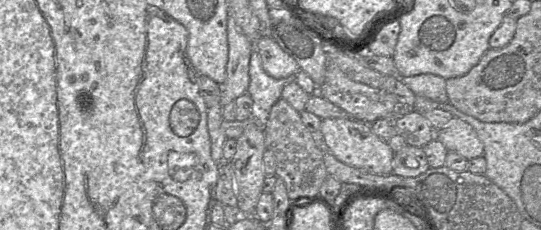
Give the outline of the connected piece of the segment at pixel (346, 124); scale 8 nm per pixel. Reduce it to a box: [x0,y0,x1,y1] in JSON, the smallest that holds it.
[320,118,394,175]

